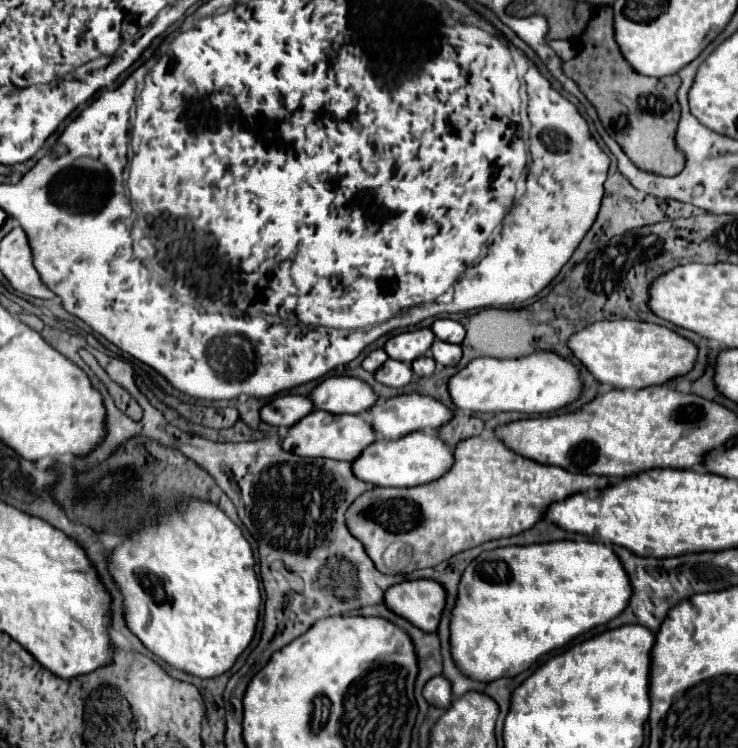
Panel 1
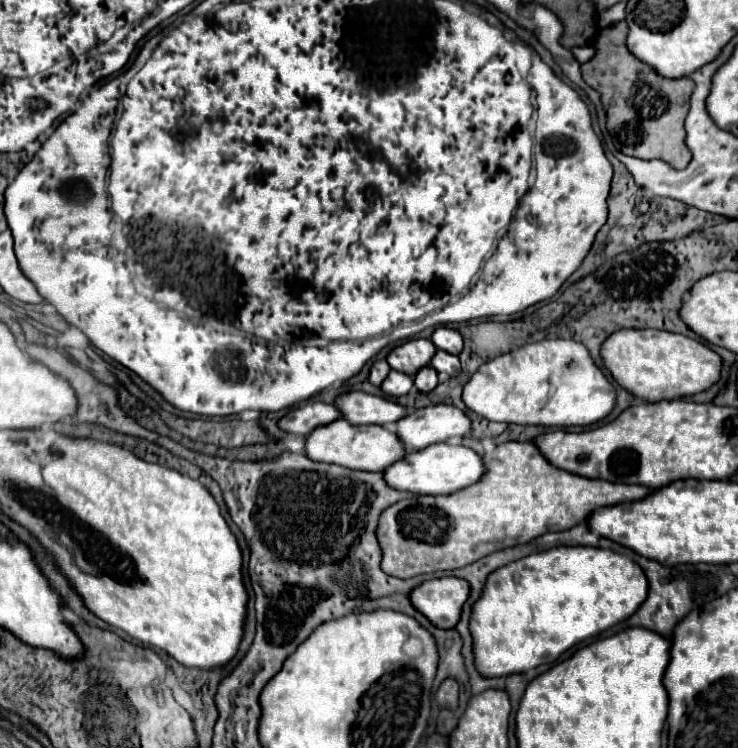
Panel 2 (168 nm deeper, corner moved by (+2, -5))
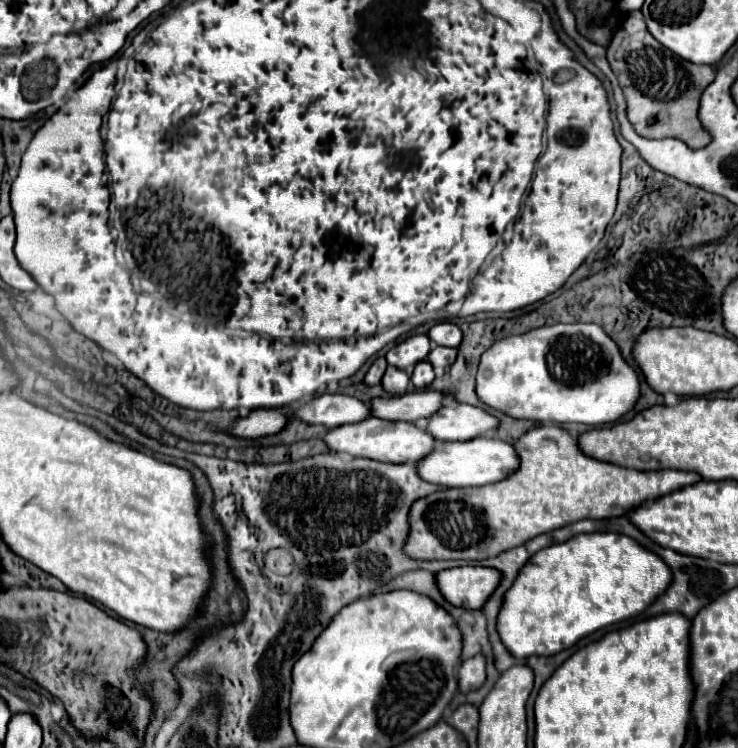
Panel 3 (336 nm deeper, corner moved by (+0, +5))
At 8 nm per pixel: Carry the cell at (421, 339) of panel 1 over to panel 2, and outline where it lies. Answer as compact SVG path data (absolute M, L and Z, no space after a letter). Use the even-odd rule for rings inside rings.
M416 338L416 340L408 340L408 342L396 346L394 350L390 350L386 360L388 360L390 368L412 376L430 362L434 352L436 352L436 346L432 344L432 340Z

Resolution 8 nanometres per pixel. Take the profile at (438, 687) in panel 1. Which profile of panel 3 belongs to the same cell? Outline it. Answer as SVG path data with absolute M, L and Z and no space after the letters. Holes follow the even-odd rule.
M476 654L474 658L464 660L458 678L460 692L468 694L472 690L478 690L486 682L486 658L482 654Z

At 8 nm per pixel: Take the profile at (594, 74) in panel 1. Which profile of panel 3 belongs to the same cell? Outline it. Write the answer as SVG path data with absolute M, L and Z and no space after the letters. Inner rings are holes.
M630 12L628 14L624 28L620 28L616 32L614 40L608 46L608 62L614 70L614 74L618 76L618 82L624 90L626 100L628 100L628 120L634 124L634 128L640 136L644 136L644 138L668 138L668 136L672 136L672 138L684 140L692 148L704 148L712 142L712 136L706 132L706 128L702 126L702 122L698 118L698 108L700 108L700 96L702 96L704 88L716 78L714 68L686 62L680 56L676 56L676 60L674 60L674 54L668 48L664 48L648 32L642 12Z

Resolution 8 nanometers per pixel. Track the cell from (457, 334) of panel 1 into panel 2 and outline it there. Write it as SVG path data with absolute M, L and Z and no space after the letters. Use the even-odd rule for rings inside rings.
M446 326L436 328L432 334L432 342L436 348L440 348L444 352L450 352L450 354L462 352L462 336L454 328L446 328Z

